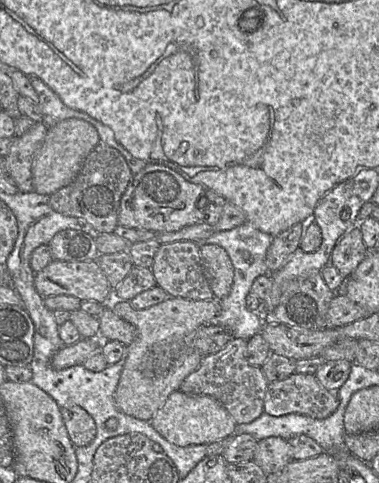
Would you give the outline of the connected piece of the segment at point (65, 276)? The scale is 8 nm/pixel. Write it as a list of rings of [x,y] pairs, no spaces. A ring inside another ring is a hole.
[[[53,260],[35,273],[34,286],[42,297],[67,295],[104,306],[114,291],[96,260]]]

